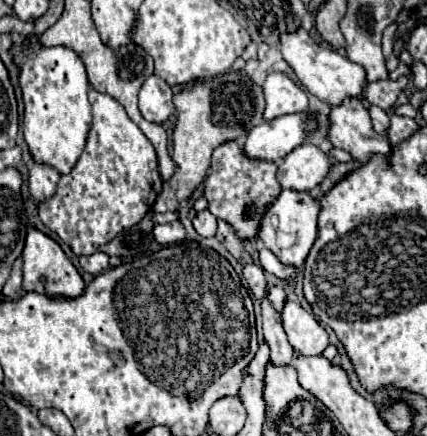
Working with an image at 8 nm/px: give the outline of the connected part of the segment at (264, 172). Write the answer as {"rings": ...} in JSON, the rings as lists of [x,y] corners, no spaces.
{"rings":[[[227,141],[213,153],[213,163],[205,179],[205,199],[209,201],[209,211],[233,225],[241,239],[257,239],[257,229],[265,209],[281,193],[281,185],[275,177],[277,165],[269,161],[255,161],[243,155],[237,141]]]}

